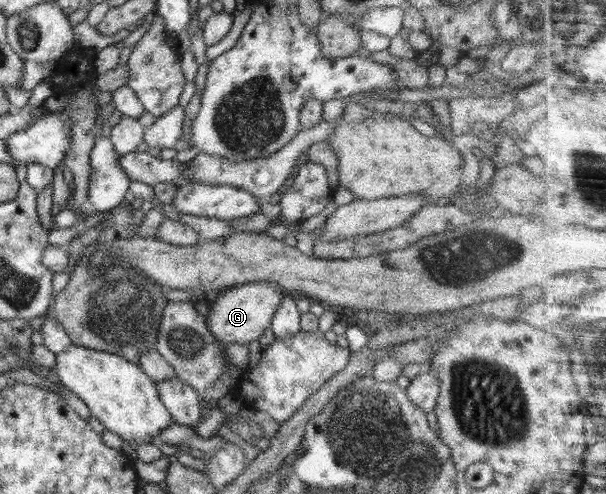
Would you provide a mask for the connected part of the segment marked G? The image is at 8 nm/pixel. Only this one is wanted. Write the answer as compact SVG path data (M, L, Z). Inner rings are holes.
M257 282L241 285L215 295L208 300L210 312L206 316L207 327L211 335L222 344L238 343L249 345L252 340L259 340L261 334L271 327L277 308L281 308L287 293L275 283Z

